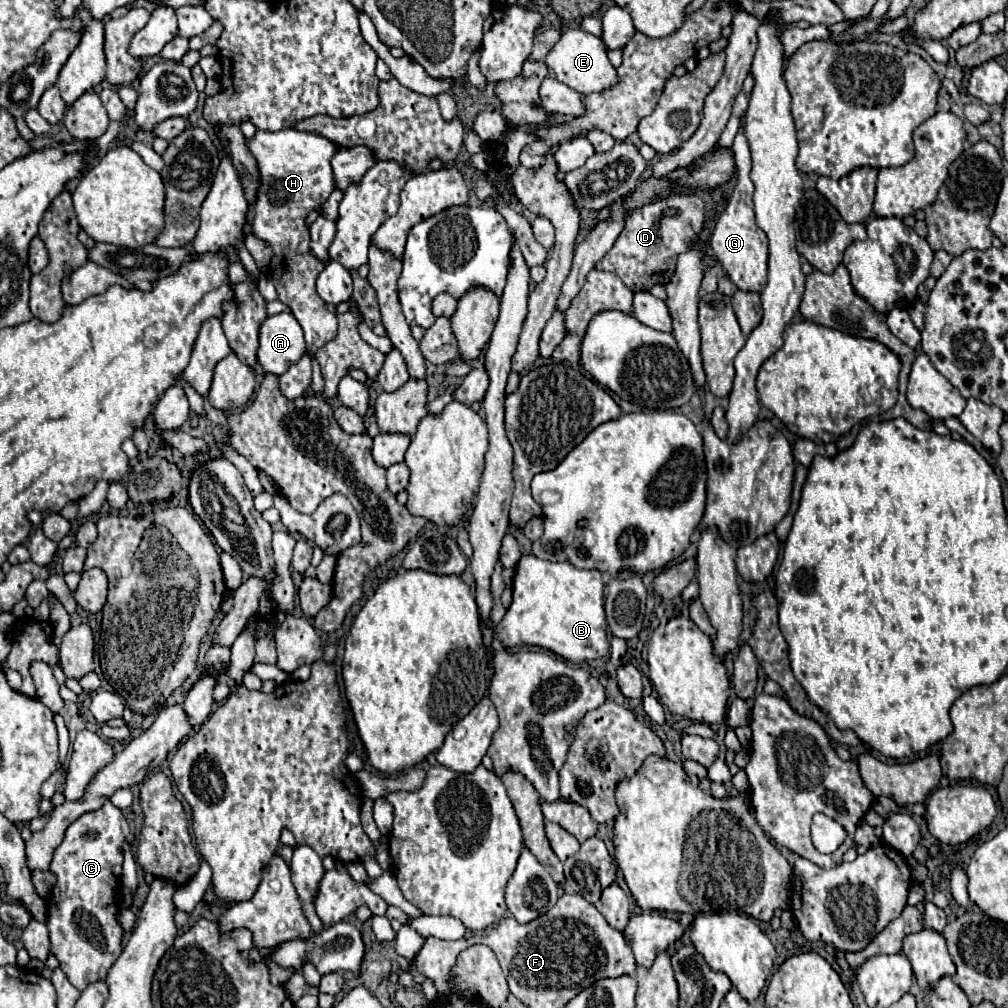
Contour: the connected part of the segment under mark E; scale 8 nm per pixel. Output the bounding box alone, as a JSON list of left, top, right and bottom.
[546,28,618,94]

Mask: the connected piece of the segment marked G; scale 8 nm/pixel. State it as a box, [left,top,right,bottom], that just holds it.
[710,128,768,292]

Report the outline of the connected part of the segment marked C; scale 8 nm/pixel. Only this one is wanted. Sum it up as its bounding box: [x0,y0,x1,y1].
[48,802,130,990]

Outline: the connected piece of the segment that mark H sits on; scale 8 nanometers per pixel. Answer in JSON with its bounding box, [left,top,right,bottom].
[246,128,338,354]

